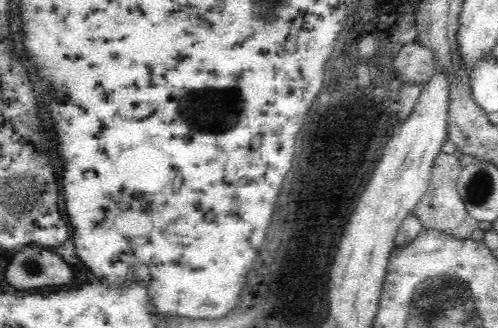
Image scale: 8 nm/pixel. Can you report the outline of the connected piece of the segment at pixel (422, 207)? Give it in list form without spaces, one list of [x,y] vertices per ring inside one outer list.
[[[444,152],[436,156],[431,170],[429,187],[410,213],[420,219],[423,228],[436,229],[456,239],[468,239],[474,230],[478,230],[479,222],[468,215],[462,197],[457,191],[457,180],[461,173],[458,156],[456,153],[448,154]]]

